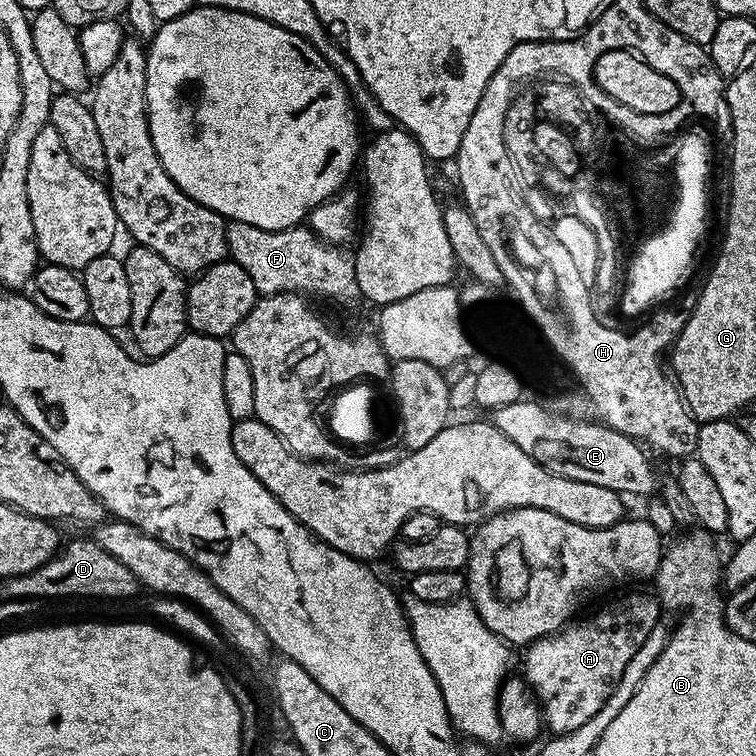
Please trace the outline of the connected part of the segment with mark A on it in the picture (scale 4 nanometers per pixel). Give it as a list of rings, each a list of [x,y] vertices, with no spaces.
[[[632,592],[629,596],[620,596],[617,600],[610,601],[605,608],[598,609],[593,616],[588,616],[585,620],[573,619],[560,631],[527,645],[525,652],[528,653],[524,656],[522,676],[528,687],[532,689],[533,696],[540,703],[542,720],[547,731],[549,728],[549,733],[570,732],[582,726],[582,722],[590,722],[590,718],[598,714],[602,702],[610,698],[610,690],[618,686],[618,678],[622,678],[622,670],[626,670],[638,646],[646,642],[646,634],[650,634],[650,630],[654,630],[654,626],[661,623],[660,612],[662,613],[662,604],[655,595],[647,596],[644,592]]]

